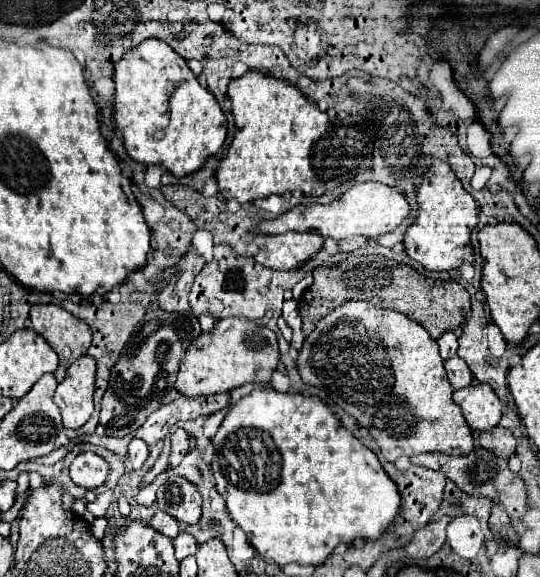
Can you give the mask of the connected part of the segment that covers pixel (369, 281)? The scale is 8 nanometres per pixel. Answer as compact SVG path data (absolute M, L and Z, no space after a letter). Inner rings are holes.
M349 255L343 263L331 265L331 267L317 267L313 271L313 285L303 293L299 299L299 311L303 317L303 333L309 335L317 321L333 311L337 305L351 301L351 299L363 299L379 309L395 309L399 313L405 313L409 319L423 325L431 339L439 339L441 333L453 331L457 325L461 325L463 319L443 319L443 303L435 303L435 299L421 299L419 293L419 273L405 263L397 263L391 259L373 259L373 255L357 257Z

